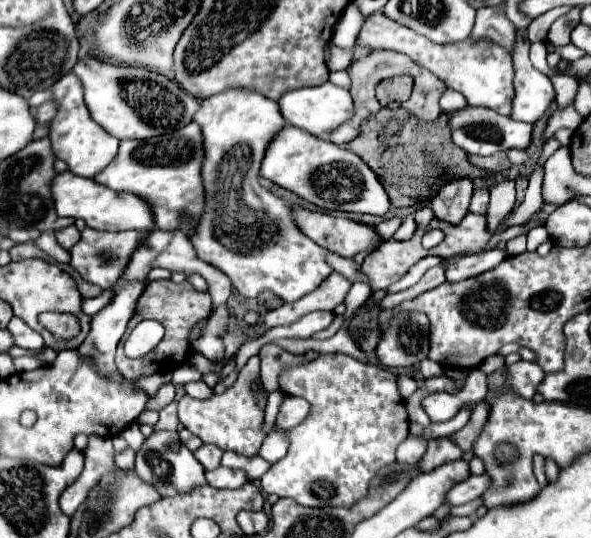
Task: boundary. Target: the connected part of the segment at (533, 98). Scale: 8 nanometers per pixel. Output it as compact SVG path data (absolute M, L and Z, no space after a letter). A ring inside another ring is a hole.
M516 30L511 55L515 71L513 80L515 97L512 101L511 118L523 122L536 122L546 114L554 98L554 86L548 76L533 67L528 52L530 42L526 30Z

